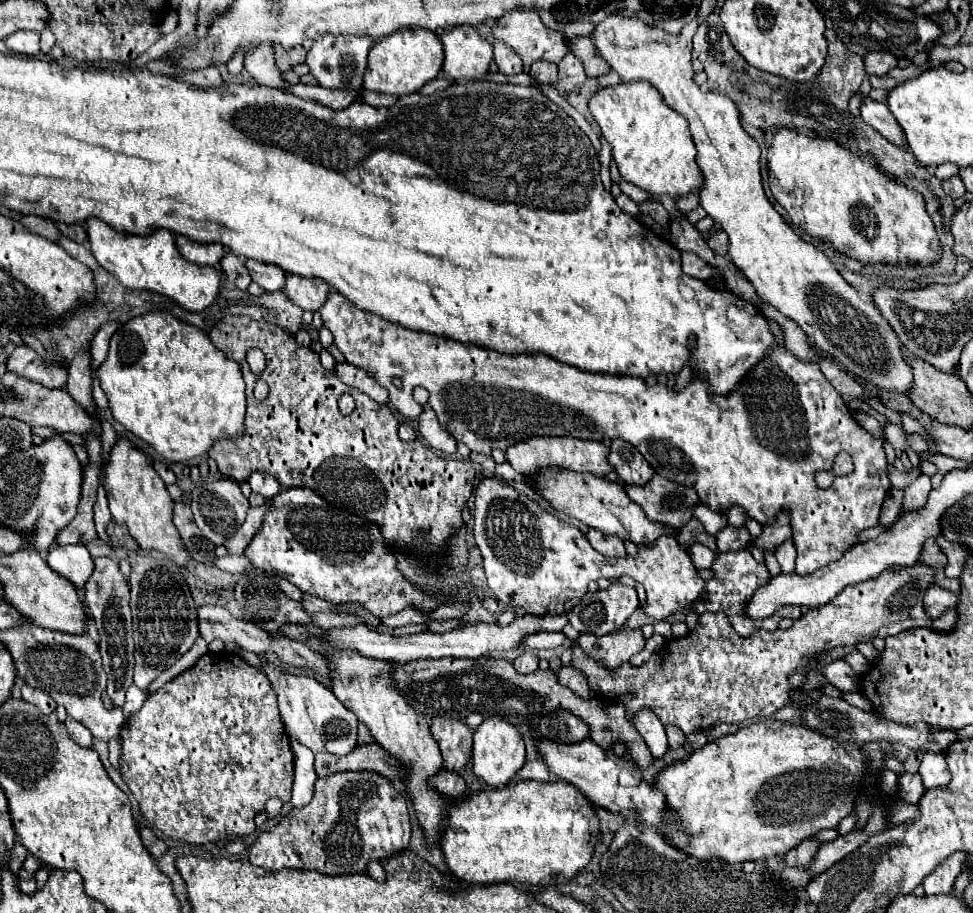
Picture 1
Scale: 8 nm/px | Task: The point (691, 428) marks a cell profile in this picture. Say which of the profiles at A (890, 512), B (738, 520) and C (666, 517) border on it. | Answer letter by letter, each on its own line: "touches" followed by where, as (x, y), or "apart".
A: touches (882, 505)
B: touches (739, 507)
C: touches (680, 483)

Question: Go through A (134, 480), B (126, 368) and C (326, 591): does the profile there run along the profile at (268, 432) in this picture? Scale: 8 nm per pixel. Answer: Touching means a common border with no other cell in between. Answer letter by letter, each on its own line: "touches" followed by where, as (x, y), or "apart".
A: apart
B: touches (244, 392)
C: touches (308, 488)

